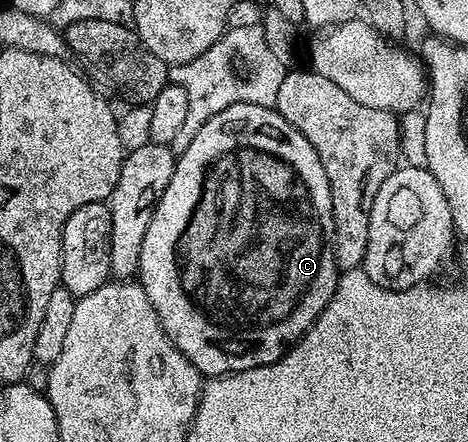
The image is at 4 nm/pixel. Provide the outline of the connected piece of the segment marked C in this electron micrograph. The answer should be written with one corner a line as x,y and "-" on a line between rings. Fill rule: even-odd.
237,104
228,106
228,110
220,110
204,126
200,126
200,134
192,138
188,150
174,161
172,182
168,182
168,190
160,198
156,210
152,214
152,222
148,222
148,234
144,234
144,246
140,246
140,266
137,279
144,294
148,294
148,302
156,310
160,318
160,326
168,334
168,338
196,366
203,377
227,376
230,372
252,370
256,366
268,366
276,362
290,351
295,342
320,318
324,306
332,298
338,285
340,269
334,257
334,219
332,218
332,194
328,190
328,178
324,174
324,166
320,166
320,158
316,150
291,126
274,108
265,108
255,104

